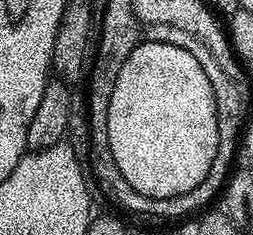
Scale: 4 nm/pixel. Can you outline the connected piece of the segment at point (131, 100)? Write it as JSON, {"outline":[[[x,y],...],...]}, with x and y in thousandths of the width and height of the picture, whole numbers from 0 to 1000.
{"outline":[[[664,174],[561,179],[530,200],[466,311],[451,404],[435,404],[427,557],[451,685],[530,813],[625,851],[763,809],[830,728],[866,617],[854,409],[798,268],[751,217],[719,217]]]}

